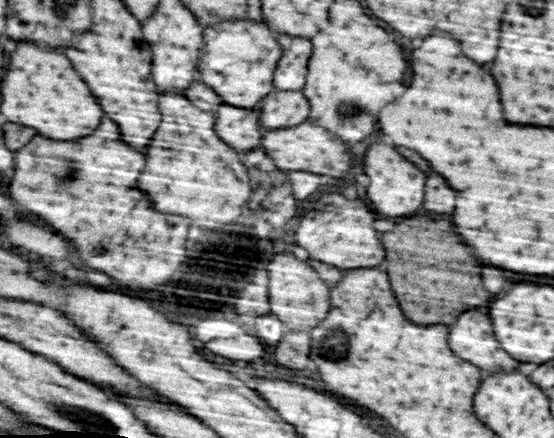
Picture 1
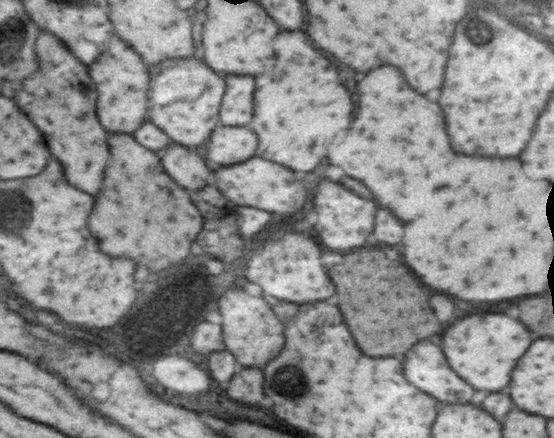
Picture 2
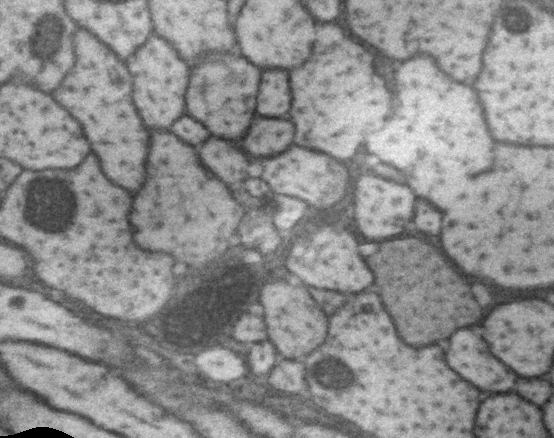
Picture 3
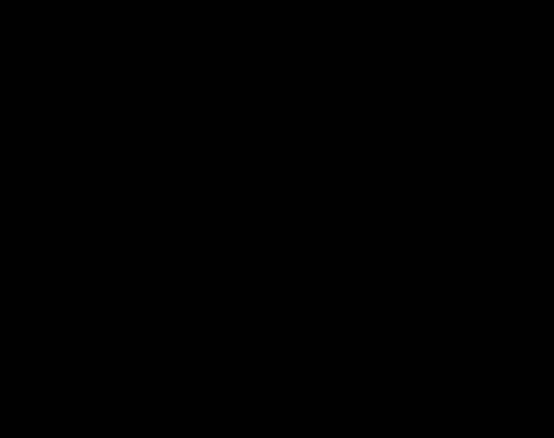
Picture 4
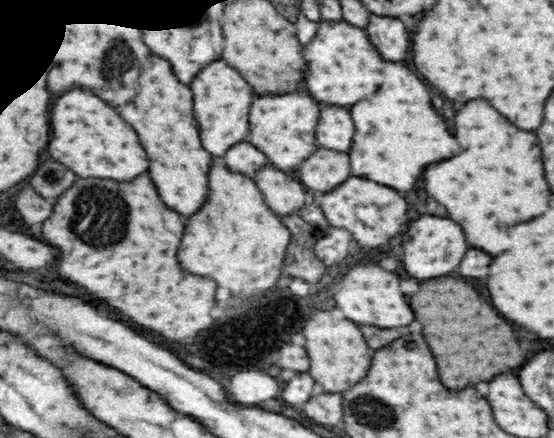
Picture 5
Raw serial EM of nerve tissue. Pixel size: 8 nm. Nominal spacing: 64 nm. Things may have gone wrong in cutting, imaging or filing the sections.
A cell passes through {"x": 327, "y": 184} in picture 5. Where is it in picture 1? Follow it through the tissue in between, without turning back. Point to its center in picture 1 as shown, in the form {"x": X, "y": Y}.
{"x": 281, "y": 110}

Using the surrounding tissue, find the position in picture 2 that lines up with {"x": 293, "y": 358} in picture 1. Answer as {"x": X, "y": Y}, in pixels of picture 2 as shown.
{"x": 244, "y": 391}

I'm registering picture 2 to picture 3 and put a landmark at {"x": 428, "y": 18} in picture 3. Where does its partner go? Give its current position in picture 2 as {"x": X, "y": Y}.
{"x": 395, "y": 32}

